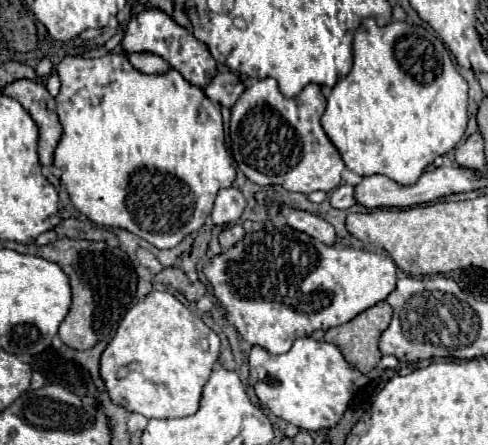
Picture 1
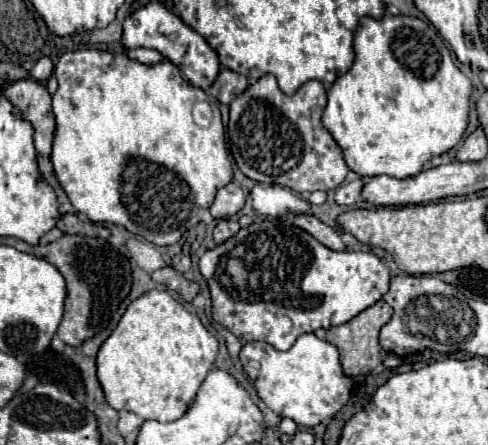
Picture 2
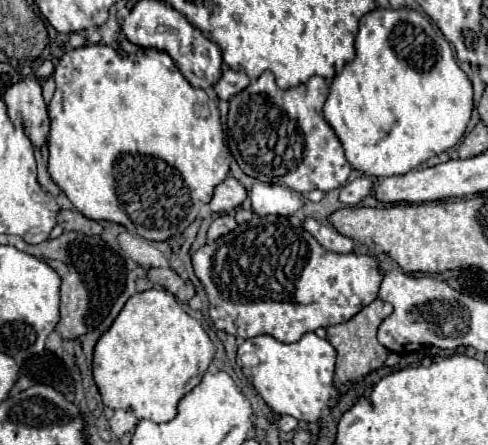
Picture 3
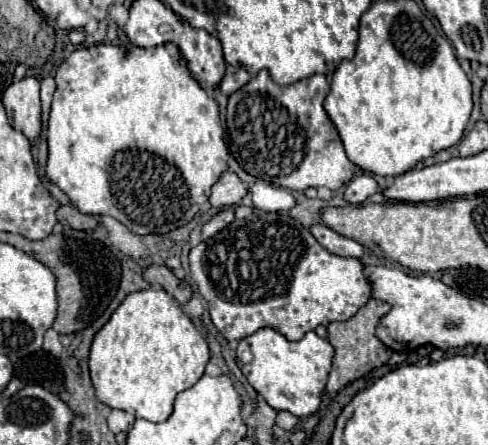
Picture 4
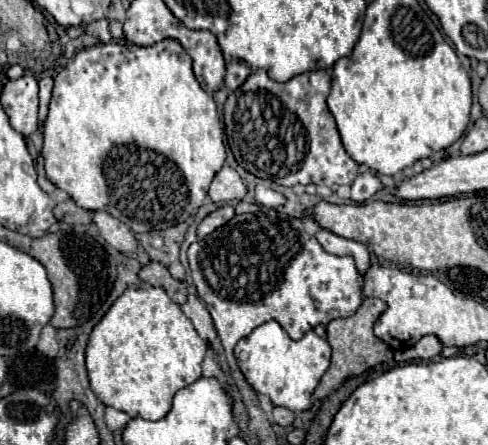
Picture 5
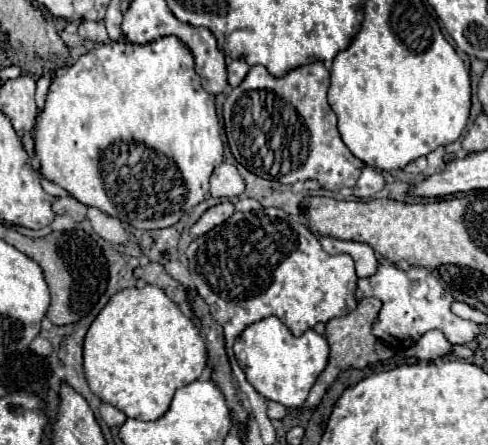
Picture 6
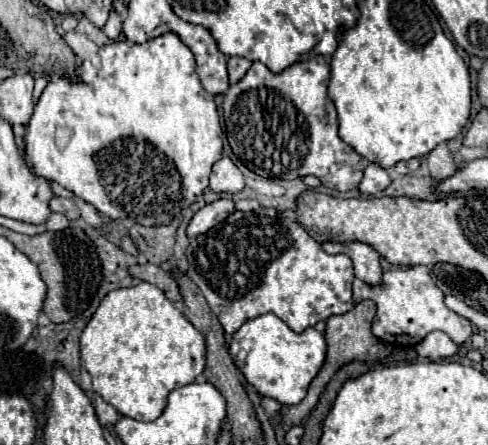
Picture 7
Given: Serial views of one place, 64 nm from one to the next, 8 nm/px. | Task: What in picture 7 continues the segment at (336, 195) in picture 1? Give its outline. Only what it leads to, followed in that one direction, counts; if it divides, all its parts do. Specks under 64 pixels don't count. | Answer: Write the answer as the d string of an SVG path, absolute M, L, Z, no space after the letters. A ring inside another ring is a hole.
M370 164L364 172L364 178L360 182L360 192L364 194L378 194L392 182L390 172L386 168L380 168L378 164Z

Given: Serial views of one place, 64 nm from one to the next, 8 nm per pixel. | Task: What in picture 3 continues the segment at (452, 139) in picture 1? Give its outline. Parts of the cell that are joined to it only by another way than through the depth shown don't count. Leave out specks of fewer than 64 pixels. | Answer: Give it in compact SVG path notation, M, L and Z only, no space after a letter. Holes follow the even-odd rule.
M378 8L360 18L356 58L334 76L324 118L338 134L346 160L366 176L398 176L418 168L428 158L452 148L462 138L472 114L472 84L456 64L444 34L418 10Z

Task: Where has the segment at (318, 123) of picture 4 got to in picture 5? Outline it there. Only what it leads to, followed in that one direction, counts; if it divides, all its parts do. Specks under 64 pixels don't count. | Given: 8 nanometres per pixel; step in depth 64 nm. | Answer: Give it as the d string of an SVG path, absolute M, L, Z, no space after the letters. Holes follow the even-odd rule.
M262 68L254 70L224 104L226 138L236 162L250 174L282 186L322 184L338 190L342 184L352 184L360 166L342 146L334 116L326 106L328 94L326 70L304 72L286 82L272 80Z

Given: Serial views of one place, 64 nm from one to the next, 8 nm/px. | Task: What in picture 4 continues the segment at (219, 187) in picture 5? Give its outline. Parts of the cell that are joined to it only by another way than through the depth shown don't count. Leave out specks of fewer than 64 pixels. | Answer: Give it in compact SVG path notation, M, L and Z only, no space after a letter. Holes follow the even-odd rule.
M226 170L222 172L220 180L212 186L212 194L210 194L210 204L214 208L228 208L228 206L236 206L240 204L240 200L246 196L246 186L242 184L242 180L232 172Z

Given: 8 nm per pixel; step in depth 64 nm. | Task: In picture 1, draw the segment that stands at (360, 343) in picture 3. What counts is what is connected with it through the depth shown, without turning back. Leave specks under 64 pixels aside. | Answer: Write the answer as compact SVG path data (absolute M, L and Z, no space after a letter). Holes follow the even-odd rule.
M380 302L360 316L352 318L348 324L326 330L324 340L336 344L350 366L362 374L370 372L382 358L378 350L380 334L388 328L392 318L392 308L388 302Z

